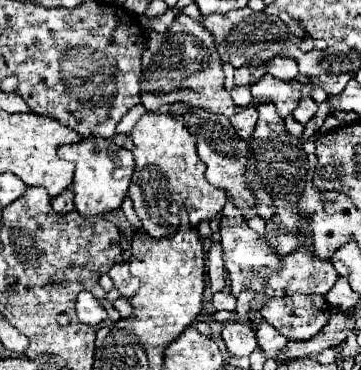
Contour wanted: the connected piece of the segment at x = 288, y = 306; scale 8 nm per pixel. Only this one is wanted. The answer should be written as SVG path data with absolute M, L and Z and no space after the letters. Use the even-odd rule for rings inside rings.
M291 295L267 299L261 315L287 339L303 341L315 337L327 325L333 309L323 295Z

